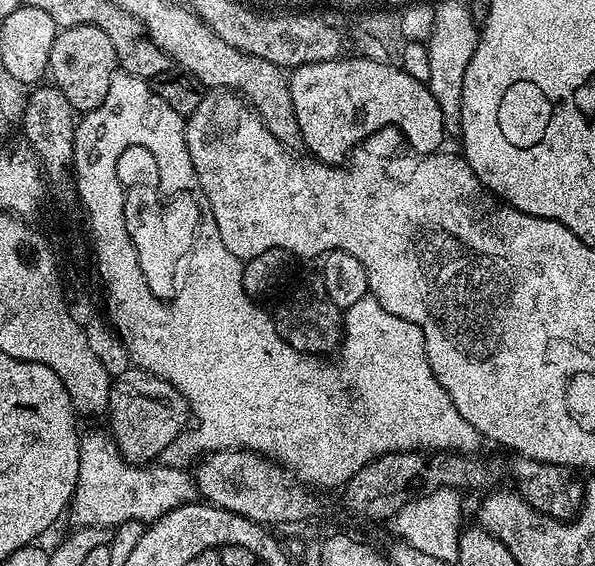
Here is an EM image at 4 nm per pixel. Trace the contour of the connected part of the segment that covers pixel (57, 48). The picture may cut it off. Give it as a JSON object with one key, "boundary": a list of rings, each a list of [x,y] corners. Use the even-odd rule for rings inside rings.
{"boundary":[[[75,25],[60,28],[51,48],[48,74],[52,77],[52,86],[57,87],[71,101],[74,112],[94,111],[103,105],[103,97],[107,97],[107,89],[111,89],[111,77],[119,69],[115,45],[111,45],[111,37],[103,33],[95,25]]]}

